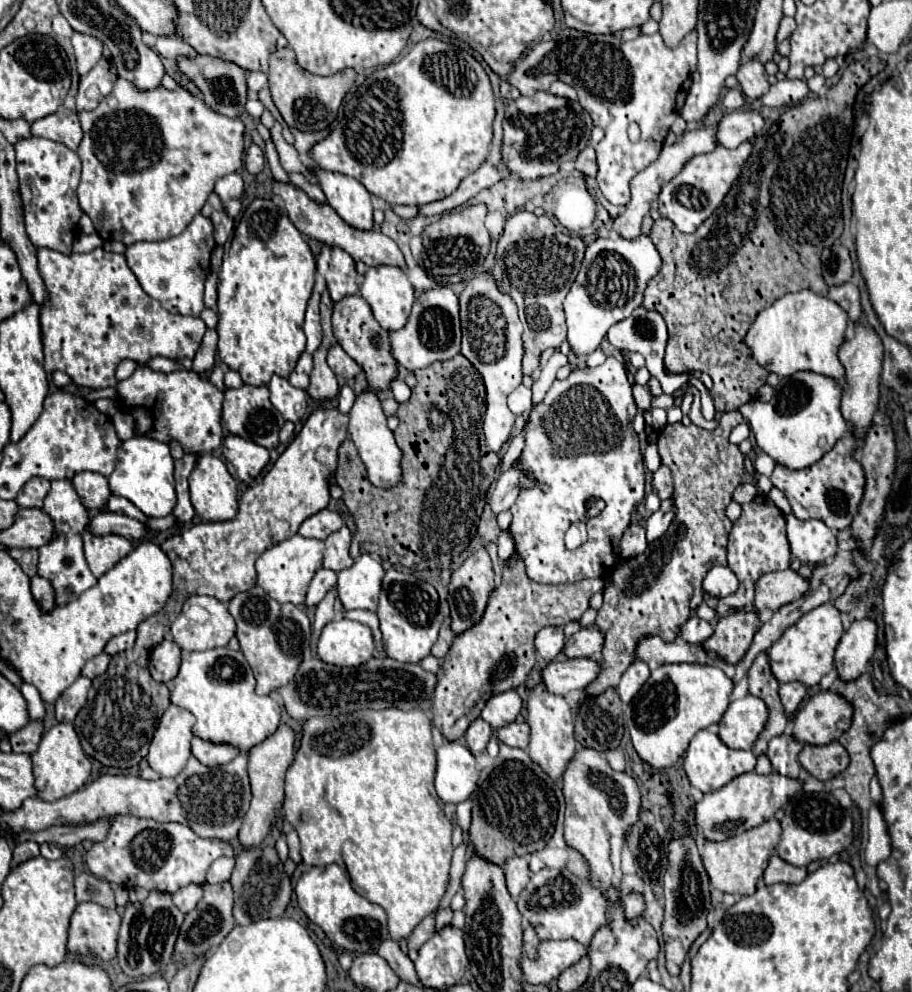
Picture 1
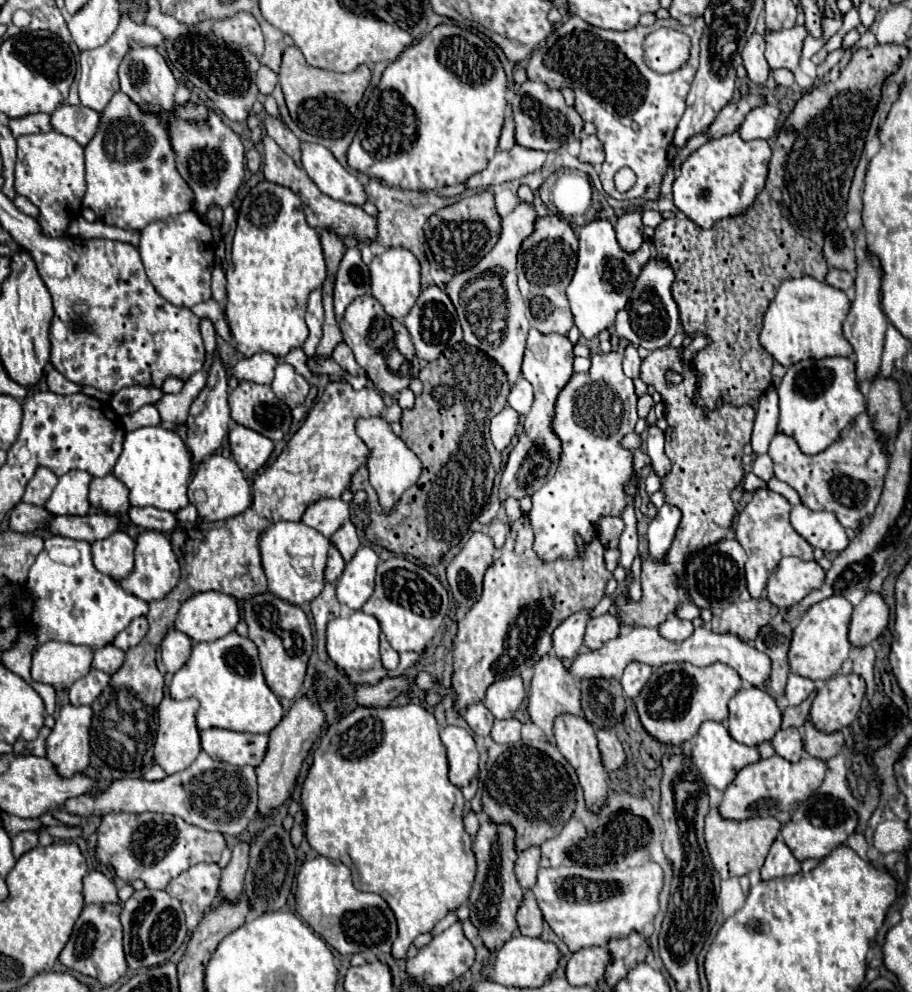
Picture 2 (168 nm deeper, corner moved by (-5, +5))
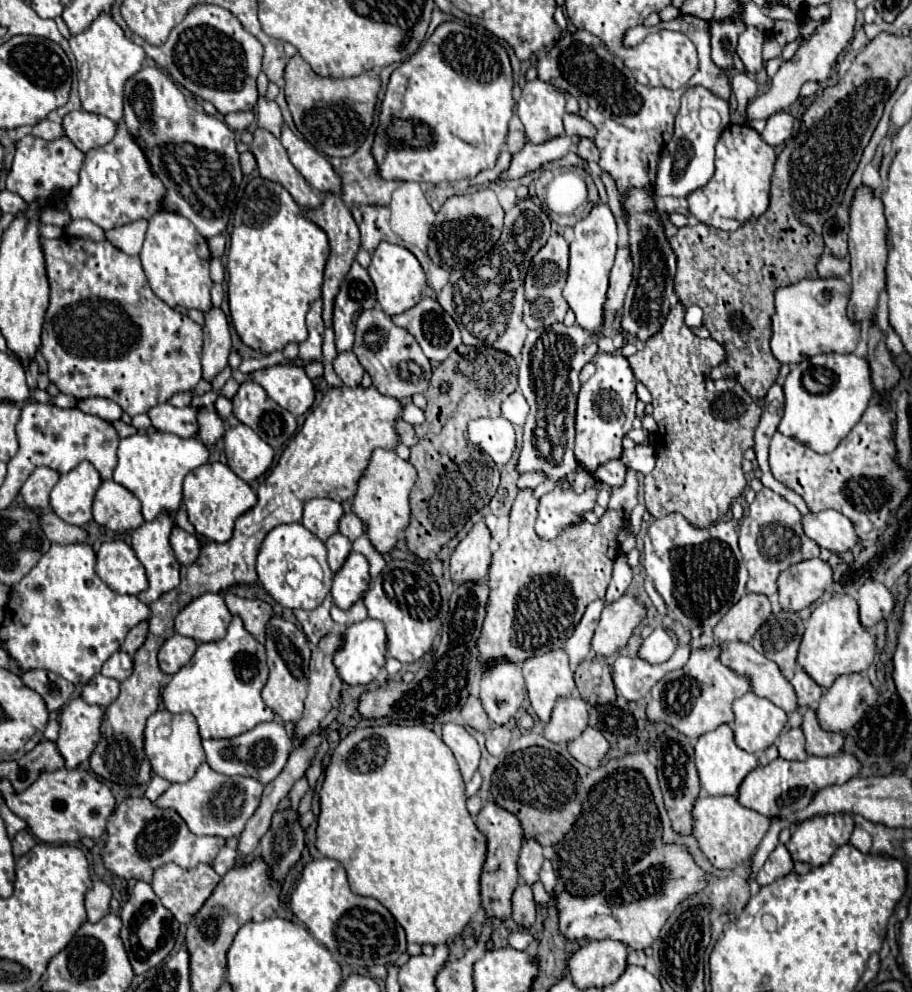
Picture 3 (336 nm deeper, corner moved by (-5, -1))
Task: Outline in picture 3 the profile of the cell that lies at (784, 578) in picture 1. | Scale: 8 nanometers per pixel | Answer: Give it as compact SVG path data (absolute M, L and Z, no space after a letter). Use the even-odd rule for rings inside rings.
M820 559L800 561L778 577L778 603L782 609L800 611L812 605L832 585L832 569Z

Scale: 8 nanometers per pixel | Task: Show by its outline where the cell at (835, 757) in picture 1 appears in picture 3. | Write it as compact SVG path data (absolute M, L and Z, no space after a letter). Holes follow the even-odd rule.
M808 709L804 713L804 723L802 731L806 735L806 753L816 755L816 757L830 757L830 755L840 755L844 747L844 737L840 733L828 733L824 731L818 721L814 709Z

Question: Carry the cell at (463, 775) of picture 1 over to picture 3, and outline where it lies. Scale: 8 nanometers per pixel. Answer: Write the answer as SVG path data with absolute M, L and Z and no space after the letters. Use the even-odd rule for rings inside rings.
M446 723L442 729L442 739L454 753L462 779L468 783L480 763L480 747L476 739L458 723Z

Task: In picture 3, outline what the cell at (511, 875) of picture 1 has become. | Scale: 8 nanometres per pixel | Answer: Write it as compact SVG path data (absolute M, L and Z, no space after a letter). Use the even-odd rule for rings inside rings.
M524 841L522 851L520 851L520 859L518 859L518 873L524 879L524 883L534 885L538 881L538 873L540 867L544 863L544 855L542 855L542 847L538 841Z

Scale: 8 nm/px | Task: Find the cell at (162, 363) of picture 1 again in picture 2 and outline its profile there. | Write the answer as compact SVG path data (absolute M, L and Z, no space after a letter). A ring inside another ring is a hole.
M132 387L132 389L120 389L116 395L112 395L110 405L112 409L124 417L124 415L132 415L136 413L142 405L148 403L156 403L162 397L160 389L152 389L152 387Z

